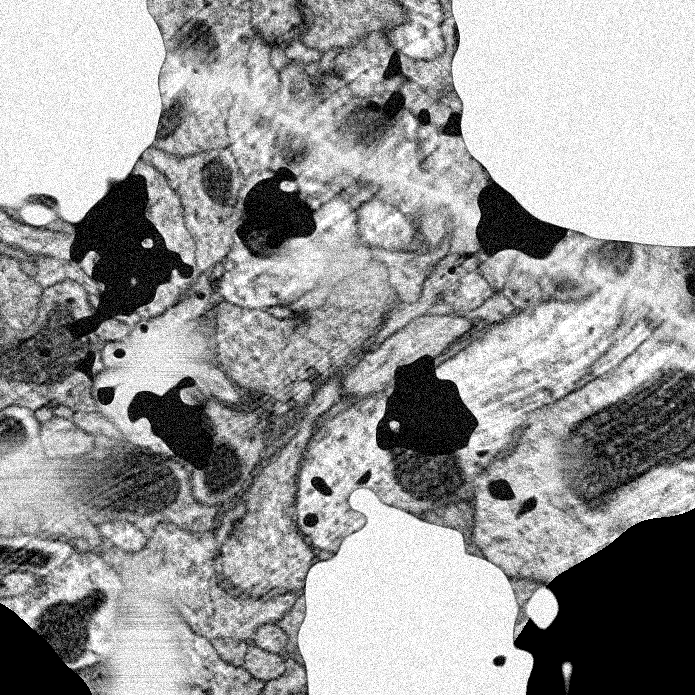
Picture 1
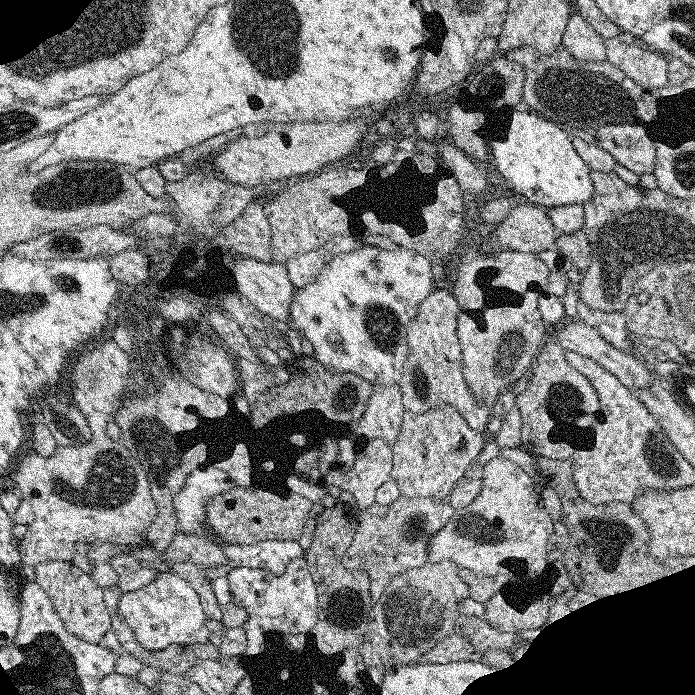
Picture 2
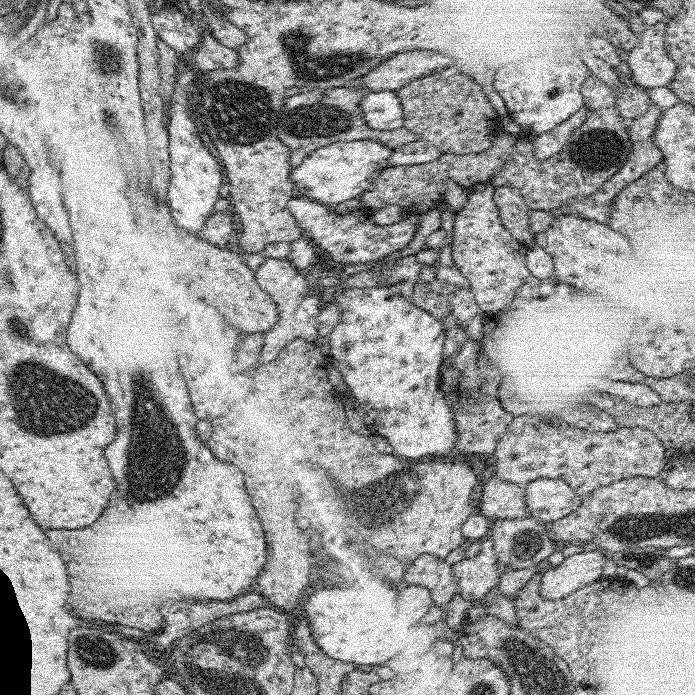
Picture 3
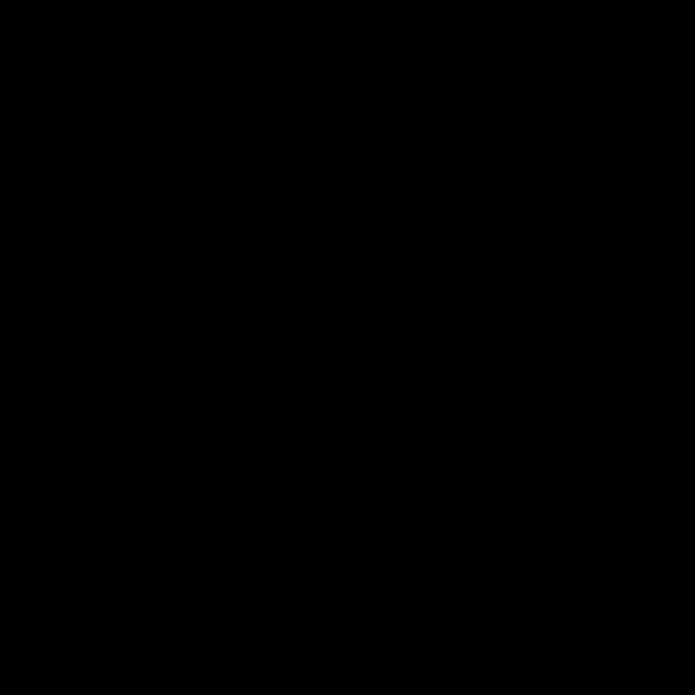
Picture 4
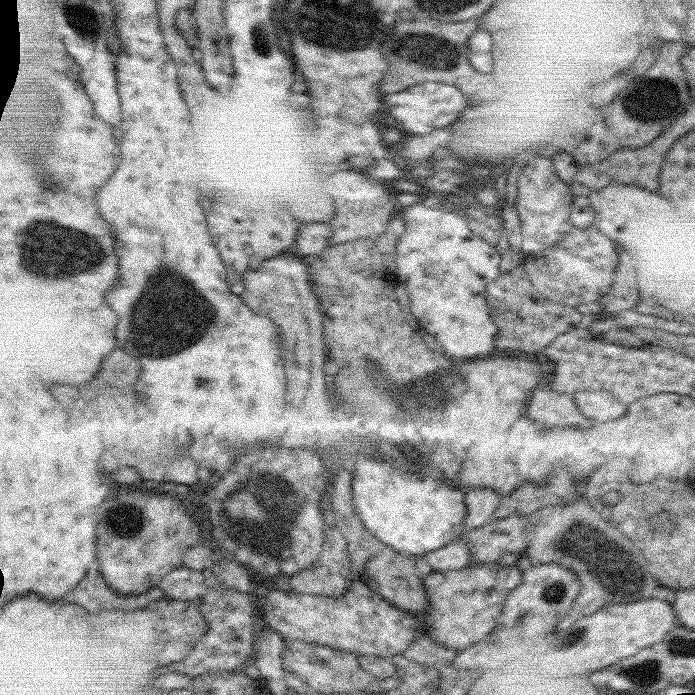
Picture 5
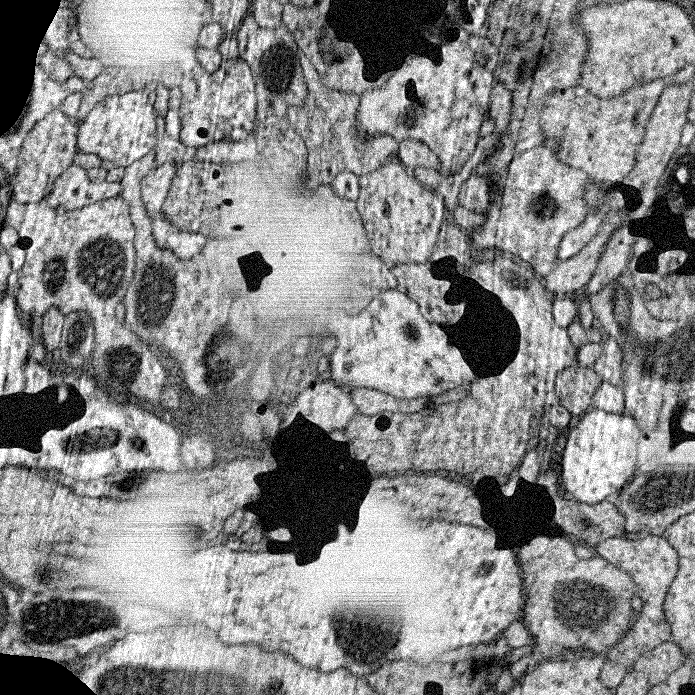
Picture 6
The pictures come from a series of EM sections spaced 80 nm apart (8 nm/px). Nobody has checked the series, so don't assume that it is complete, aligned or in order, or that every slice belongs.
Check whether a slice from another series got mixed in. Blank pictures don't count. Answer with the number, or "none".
none

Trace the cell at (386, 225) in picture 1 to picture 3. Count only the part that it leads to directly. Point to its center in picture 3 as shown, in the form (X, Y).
(299, 314)

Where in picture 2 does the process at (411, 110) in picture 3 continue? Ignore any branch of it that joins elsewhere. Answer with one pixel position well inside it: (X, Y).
(240, 515)

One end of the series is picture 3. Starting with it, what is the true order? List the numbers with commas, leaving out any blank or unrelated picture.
3, 5, 6, 2, 1

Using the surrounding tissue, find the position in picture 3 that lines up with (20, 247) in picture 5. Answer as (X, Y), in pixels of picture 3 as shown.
(11, 401)

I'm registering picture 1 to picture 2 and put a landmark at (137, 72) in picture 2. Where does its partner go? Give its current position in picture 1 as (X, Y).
(568, 401)

